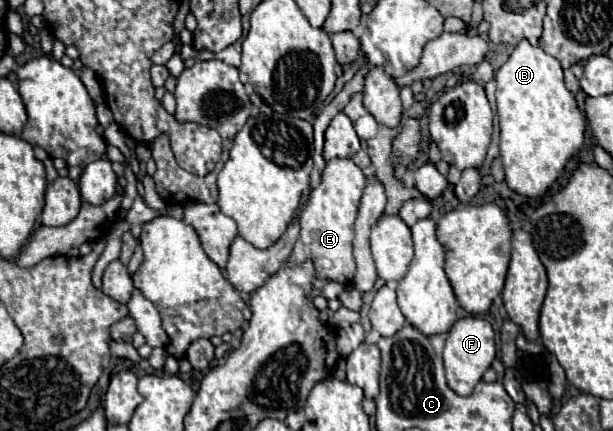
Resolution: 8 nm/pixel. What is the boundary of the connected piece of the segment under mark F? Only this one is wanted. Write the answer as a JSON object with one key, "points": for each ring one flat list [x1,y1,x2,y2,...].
{"points":[[467,316,467,318,457,320,453,328,449,330,445,350,443,350,449,388,455,390,459,396,469,396,475,384,485,374,485,370,491,366,493,358,495,358,495,334,493,334,491,324,477,316]]}

